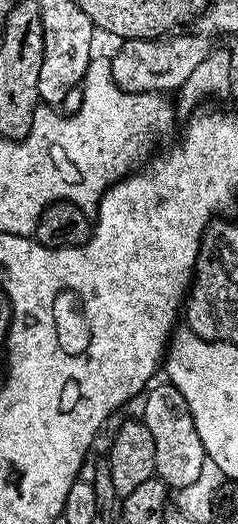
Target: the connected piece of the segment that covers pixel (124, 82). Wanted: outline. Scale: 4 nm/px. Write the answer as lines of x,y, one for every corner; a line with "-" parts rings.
191,32
175,34
160,40
131,39
122,41
120,50
110,59
112,80
127,93
160,92
169,94
180,91
188,77
205,61
213,50
208,35

